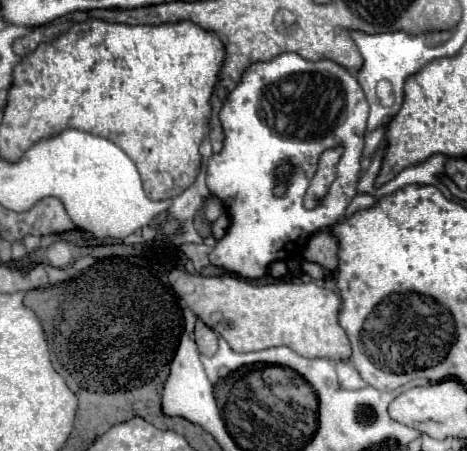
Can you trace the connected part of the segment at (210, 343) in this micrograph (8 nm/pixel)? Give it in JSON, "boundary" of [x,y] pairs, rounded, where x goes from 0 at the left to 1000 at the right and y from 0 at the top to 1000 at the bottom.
{"boundary":[[[420,710],[420,727],[415,727],[415,745],[420,745],[420,763],[424,763],[424,776],[441,789],[458,785],[463,772],[467,772],[467,741],[445,727],[441,718],[433,718],[433,710]]]}

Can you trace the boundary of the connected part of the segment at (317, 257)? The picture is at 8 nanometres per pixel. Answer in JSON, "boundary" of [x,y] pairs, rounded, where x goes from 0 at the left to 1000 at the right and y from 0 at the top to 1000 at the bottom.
{"boundary":[[[677,514],[664,528],[647,568],[655,576],[681,581],[690,594],[715,603],[719,590],[724,590],[724,541],[702,514]]]}

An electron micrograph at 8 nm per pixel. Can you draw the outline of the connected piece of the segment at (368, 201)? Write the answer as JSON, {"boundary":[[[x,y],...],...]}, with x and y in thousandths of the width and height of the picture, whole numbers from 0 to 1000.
{"boundary":[[[762,430],[758,435],[758,443],[749,448],[749,457],[745,457],[745,466],[741,466],[741,479],[749,479],[749,475],[758,475],[758,470],[767,470],[767,466],[775,466],[775,461],[792,461],[792,457],[801,457],[805,452],[805,439],[797,435],[797,430]]]}

